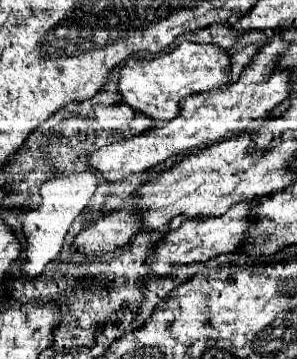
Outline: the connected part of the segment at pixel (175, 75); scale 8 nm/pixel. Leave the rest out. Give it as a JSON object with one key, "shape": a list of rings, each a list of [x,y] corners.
{"shape":[[[179,43],[169,55],[135,61],[129,59],[121,69],[119,93],[123,101],[153,119],[173,119],[179,115],[179,103],[187,95],[223,87],[231,79],[231,59],[225,49],[209,43]]]}

